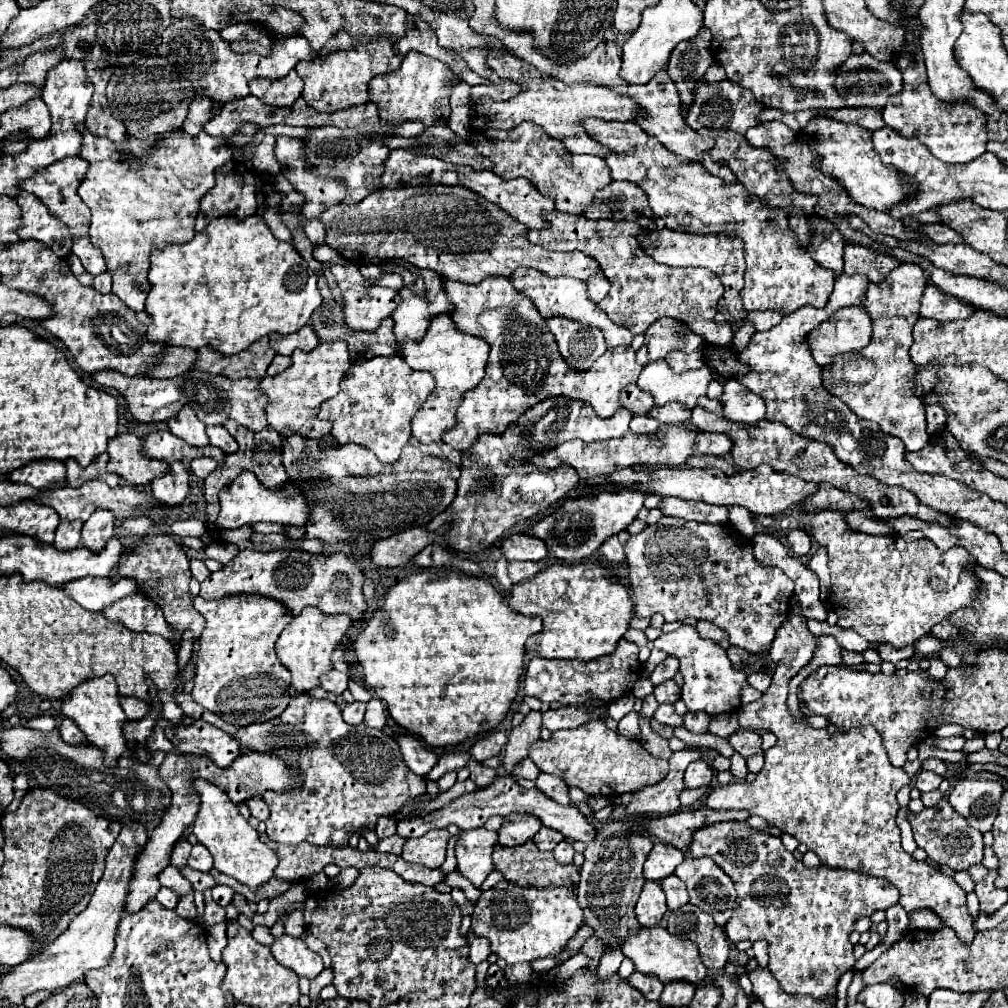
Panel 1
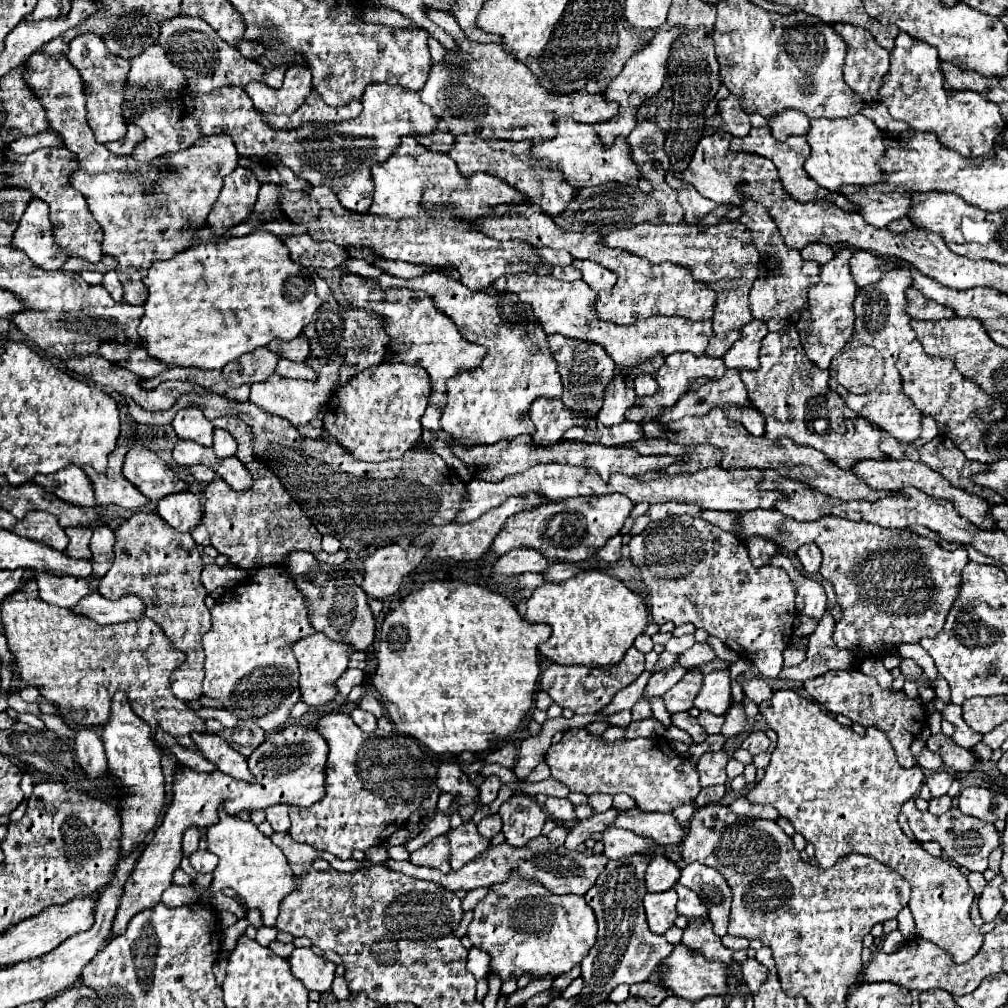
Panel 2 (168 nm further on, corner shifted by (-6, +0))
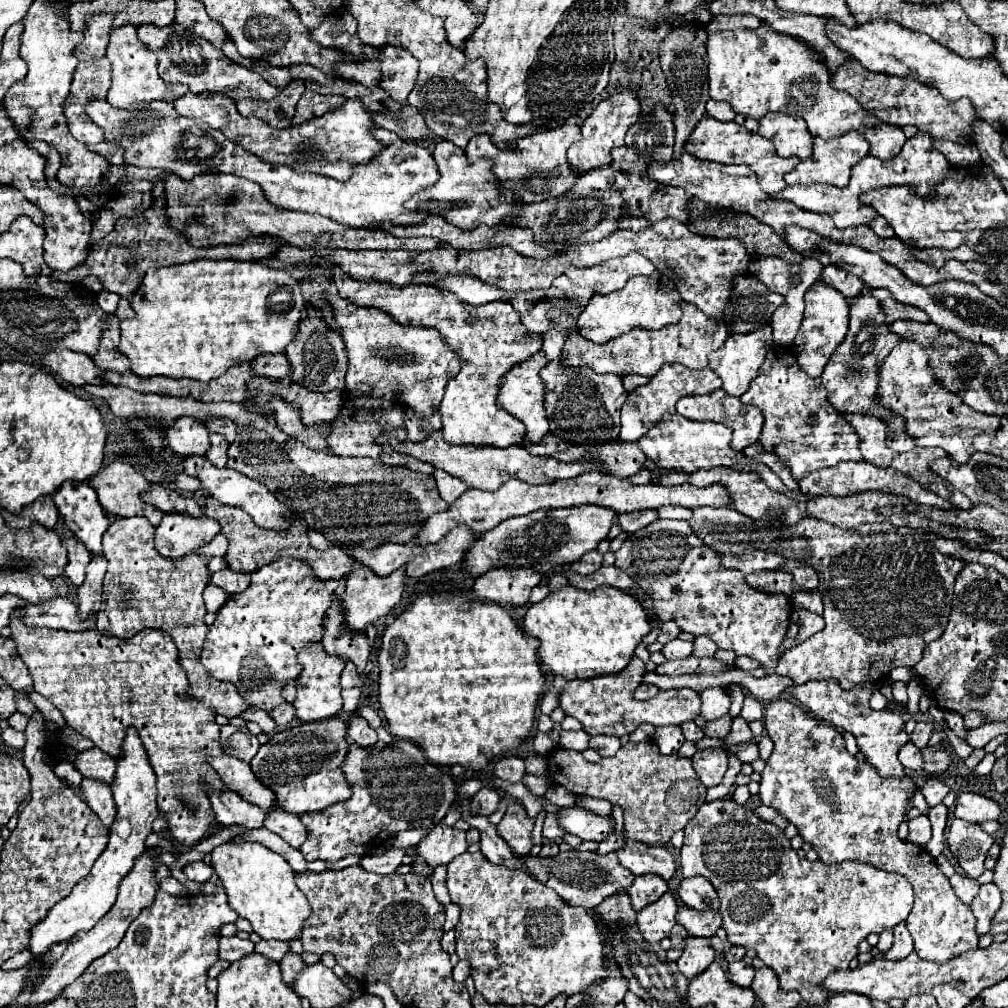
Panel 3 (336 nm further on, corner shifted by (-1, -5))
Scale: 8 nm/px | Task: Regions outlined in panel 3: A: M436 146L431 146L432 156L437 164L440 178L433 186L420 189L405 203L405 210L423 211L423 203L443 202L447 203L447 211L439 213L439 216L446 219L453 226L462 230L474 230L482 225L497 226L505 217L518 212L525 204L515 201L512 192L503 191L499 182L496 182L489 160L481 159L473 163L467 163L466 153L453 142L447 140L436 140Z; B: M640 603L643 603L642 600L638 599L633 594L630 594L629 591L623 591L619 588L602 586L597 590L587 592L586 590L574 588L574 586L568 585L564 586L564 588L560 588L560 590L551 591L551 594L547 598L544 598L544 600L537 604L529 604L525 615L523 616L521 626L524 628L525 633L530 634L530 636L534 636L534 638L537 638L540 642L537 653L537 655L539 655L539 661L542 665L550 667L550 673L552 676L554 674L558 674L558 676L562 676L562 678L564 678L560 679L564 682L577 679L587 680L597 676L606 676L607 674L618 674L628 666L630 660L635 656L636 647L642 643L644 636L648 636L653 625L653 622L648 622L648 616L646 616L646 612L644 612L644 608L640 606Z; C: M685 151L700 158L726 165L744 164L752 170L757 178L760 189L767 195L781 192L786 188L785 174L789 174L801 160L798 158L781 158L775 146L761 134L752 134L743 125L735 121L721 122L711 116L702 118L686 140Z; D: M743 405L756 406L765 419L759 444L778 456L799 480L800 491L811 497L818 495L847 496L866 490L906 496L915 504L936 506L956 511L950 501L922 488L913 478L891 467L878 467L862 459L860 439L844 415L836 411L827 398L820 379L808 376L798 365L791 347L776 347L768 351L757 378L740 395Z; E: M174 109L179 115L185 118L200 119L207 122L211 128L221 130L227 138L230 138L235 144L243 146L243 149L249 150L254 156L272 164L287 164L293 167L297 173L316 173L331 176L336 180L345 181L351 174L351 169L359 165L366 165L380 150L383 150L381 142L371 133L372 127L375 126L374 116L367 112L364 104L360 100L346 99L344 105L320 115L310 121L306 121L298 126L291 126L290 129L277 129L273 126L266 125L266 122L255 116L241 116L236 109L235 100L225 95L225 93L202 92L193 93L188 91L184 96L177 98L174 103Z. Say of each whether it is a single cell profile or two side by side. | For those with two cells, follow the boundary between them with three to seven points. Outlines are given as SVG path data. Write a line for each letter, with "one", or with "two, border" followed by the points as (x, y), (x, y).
A: one
B: one
C: one
D: two, border (862, 461), (840, 461), (830, 467), (811, 471), (799, 481)
E: one

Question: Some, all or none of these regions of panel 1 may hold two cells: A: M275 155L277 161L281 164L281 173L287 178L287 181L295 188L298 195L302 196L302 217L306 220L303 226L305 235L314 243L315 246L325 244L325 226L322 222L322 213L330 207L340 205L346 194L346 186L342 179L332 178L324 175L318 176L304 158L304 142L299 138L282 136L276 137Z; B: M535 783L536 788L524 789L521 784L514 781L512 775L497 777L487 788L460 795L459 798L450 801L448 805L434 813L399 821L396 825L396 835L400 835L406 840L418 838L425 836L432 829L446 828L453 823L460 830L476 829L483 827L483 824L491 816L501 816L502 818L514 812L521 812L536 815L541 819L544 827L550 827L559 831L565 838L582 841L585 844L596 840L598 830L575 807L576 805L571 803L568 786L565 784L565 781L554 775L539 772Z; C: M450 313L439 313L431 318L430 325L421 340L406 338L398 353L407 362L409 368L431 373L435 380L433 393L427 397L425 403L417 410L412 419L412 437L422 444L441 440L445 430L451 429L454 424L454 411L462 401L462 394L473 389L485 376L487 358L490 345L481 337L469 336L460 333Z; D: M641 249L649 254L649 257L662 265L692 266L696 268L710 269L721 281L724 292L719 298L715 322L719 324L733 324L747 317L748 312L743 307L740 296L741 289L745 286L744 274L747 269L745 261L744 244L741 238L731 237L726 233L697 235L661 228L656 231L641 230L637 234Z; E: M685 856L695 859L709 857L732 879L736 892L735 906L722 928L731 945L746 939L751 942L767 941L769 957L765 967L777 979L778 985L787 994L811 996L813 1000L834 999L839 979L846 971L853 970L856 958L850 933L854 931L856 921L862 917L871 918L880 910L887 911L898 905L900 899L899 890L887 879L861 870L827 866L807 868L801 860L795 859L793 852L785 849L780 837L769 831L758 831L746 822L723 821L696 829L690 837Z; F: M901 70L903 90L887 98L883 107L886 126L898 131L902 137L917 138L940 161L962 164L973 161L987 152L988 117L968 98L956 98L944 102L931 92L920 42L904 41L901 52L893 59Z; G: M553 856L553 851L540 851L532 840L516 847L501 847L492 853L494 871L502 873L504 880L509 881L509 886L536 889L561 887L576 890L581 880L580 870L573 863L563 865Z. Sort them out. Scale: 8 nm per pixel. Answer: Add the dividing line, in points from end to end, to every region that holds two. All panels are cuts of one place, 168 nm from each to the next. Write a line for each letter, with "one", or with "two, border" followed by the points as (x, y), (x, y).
A: one
B: two, border (536, 787), (559, 804), (571, 804)
C: one
D: one
E: one
F: one
G: one

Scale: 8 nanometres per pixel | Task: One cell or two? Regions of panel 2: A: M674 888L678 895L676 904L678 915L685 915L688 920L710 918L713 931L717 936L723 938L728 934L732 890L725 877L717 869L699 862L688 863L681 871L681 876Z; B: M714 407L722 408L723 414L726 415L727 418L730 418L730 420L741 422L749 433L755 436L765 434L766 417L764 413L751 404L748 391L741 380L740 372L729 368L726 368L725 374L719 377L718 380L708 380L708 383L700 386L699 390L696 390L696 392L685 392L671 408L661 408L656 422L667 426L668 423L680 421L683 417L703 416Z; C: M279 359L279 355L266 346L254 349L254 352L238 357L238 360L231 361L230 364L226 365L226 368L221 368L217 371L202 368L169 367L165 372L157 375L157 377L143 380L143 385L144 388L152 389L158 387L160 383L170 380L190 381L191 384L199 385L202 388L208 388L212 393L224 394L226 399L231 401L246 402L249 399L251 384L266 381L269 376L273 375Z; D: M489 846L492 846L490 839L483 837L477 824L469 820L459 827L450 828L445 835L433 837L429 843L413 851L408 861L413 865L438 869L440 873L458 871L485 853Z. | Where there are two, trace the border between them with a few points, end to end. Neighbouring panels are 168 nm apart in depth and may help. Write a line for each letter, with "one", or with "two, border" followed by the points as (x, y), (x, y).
A: two, border (678, 882), (687, 886), (696, 894), (706, 908), (708, 917)
B: two, border (750, 404), (737, 406), (731, 403), (722, 408)
C: two, border (249, 386), (246, 383), (242, 383), (236, 387), (230, 387), (224, 394)
D: two, border (446, 834), (450, 847), (448, 863), (452, 869)

